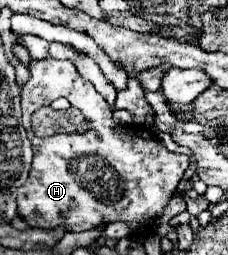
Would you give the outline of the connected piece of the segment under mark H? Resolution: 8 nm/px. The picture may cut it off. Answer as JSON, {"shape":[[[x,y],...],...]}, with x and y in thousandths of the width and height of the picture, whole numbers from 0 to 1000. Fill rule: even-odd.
{"shape":[[[132,224],[132,318],[96,341],[88,365],[96,365],[96,475],[105,475],[105,506],[123,514],[123,545],[132,545],[140,584],[149,584],[149,631],[140,631],[140,671],[132,671],[123,710],[79,741],[79,780],[70,780],[70,788],[79,788],[79,843],[88,843],[132,890],[246,898],[250,886],[272,882],[289,906],[386,906],[386,898],[412,898],[412,890],[430,890],[430,882],[474,882],[474,875],[500,875],[500,867],[544,867],[544,875],[561,875],[561,882],[588,898],[579,922],[596,922],[614,875],[667,882],[667,875],[684,875],[684,867],[711,851],[719,812],[728,812],[737,788],[754,780],[763,741],[781,733],[781,718],[789,718],[798,694],[807,694],[807,671],[825,663],[833,624],[825,624],[816,608],[746,600],[746,592],[693,553],[693,537],[684,537],[658,506],[640,506],[640,498],[623,498],[623,490],[518,490],[518,482],[500,482],[500,475],[491,475],[491,427],[482,427],[482,412],[456,396],[456,380],[412,349],[412,333],[404,333],[395,318],[377,318],[377,310],[351,302],[351,286],[333,278],[333,263],[325,263],[316,239],[246,239],[246,231],[228,231],[228,224],[193,224],[193,231],[140,231],[140,224]],[[254,380],[289,380],[289,388],[307,396],[307,412],[342,420],[342,427],[368,443],[368,459],[377,459],[386,482],[404,490],[404,506],[395,506],[386,522],[351,522],[351,529],[237,529],[237,537],[202,537],[202,545],[175,545],[175,537],[158,537],[158,529],[140,522],[140,467],[132,467],[140,443],[167,435],[167,427],[189,416],[219,412],[228,396],[246,396]]]}

